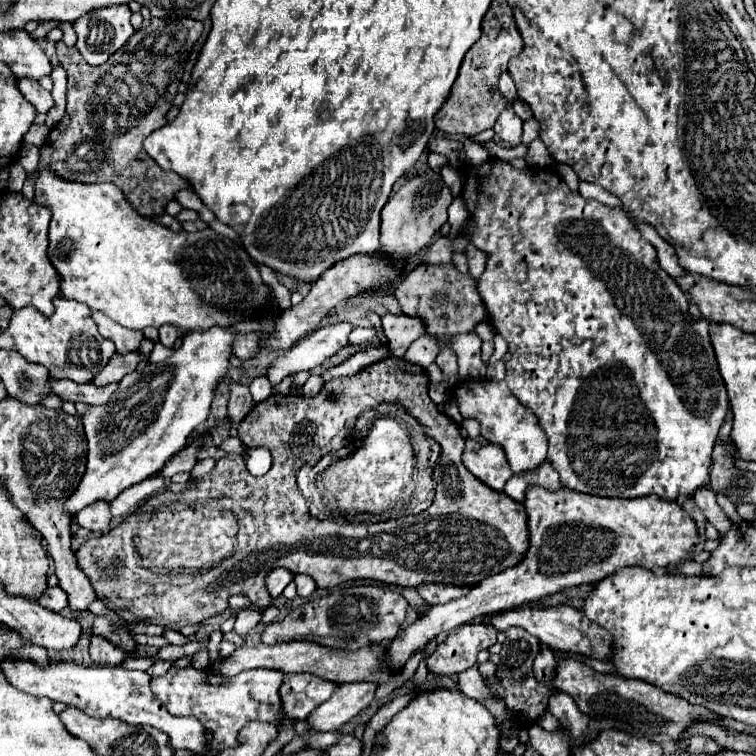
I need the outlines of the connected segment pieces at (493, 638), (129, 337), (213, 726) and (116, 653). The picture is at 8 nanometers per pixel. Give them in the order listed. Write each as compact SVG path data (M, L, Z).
M465 624L453 630L426 664L429 672L451 676L464 672L475 665L477 654L497 642L497 630L485 624Z
M93 312L93 320L99 326L101 336L111 340L119 354L129 354L139 348L139 344L143 340L143 332L123 328L121 324L115 324L111 318L107 318L103 312Z
M171 666L165 676L151 676L153 694L167 706L173 716L195 716L213 734L213 742L225 748L239 746L239 732L251 720L275 722L281 720L279 684L283 674L277 670L245 670L233 678L223 678L215 672L199 672L193 668Z
M95 634L91 636L89 652L91 652L93 662L101 664L101 666L119 666L123 662L123 658L125 658L125 652L119 646L115 646L107 638L95 636Z

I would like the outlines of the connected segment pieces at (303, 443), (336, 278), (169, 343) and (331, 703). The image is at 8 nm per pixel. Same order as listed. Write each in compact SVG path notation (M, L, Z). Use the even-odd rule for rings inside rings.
M385 358L381 362L375 362L373 366L363 368L357 376L351 378L333 378L325 384L325 388L315 398L307 396L283 396L283 394L271 394L261 404L255 404L251 412L243 418L243 422L237 426L239 438L247 446L265 446L273 454L273 466L271 470L255 478L247 472L243 460L239 456L221 456L213 470L205 476L193 478L191 486L179 494L173 494L169 490L155 494L149 498L149 508L159 508L159 504L175 504L175 500L221 500L229 498L233 502L233 512L239 516L239 552L233 552L227 560L221 560L215 568L209 568L207 572L199 572L199 576L191 580L175 580L175 578L163 578L163 576L147 576L147 572L141 572L139 568L131 570L127 568L127 552L123 552L123 540L127 540L127 530L131 522L121 522L117 528L109 530L103 536L91 536L85 544L81 544L77 552L79 568L87 574L91 580L91 586L97 592L97 598L105 602L107 608L119 612L133 614L139 622L153 622L159 626L167 626L171 630L179 630L185 624L199 624L215 614L221 614L227 608L227 600L233 594L245 594L253 606L267 608L271 604L269 592L263 586L265 576L275 568L287 568L293 574L309 574L319 588L333 588L347 580L355 578L371 578L385 584L397 584L397 586L411 586L417 588L419 584L431 584L431 582L447 582L453 586L475 586L479 580L485 580L487 576L499 574L523 560L529 548L529 530L527 530L527 512L521 502L511 500L505 492L495 492L487 488L483 482L479 482L461 462L461 452L465 446L465 440L459 434L459 426L441 414L437 406L431 402L427 394L429 378L419 368L413 366L401 358ZM333 392L337 400L327 400L327 394ZM381 396L385 396L385 402L401 404L421 426L427 428L427 434L435 438L441 444L441 456L437 460L437 466L433 470L433 478L437 482L435 500L429 510L417 514L417 516L401 516L391 518L383 524L351 524L347 520L317 520L309 514L307 502L301 496L297 488L297 472L301 466L317 464L321 456L325 454L331 440L347 426L351 418L361 416L365 410L375 408L381 404Z
M357 254L357 256L351 256L347 260L337 262L327 272L323 272L323 276L311 286L311 292L307 294L307 298L303 298L301 304L291 306L287 310L281 310L283 316L279 312L279 320L275 320L275 332L271 336L267 336L267 340L263 340L259 344L259 348L261 350L291 348L301 336L307 336L309 332L313 332L331 308L343 304L347 298L351 298L351 296L355 296L363 290L373 290L373 288L385 286L387 282L393 282L395 280L395 270L397 270L395 264L391 264L391 262L385 264L385 260L369 256L369 254Z
M165 326L163 330L159 330L159 334L161 334L161 344L165 346L165 348L173 348L173 344L175 344L175 340L177 340L177 332L175 332L175 328L173 326Z
M373 680L341 684L335 688L327 702L323 702L317 710L309 714L307 722L319 732L339 730L345 722L349 722L353 716L357 716L371 704L379 686L381 684L375 684Z

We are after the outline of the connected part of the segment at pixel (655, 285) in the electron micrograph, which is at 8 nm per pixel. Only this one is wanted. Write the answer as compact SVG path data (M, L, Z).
M489 158L487 162L483 162L481 166L461 166L459 168L459 174L463 176L463 190L461 190L461 198L465 202L465 208L469 212L469 218L467 222L459 228L459 232L463 232L471 244L475 244L479 250L483 250L489 258L487 258L487 268L485 272L481 274L481 278L477 280L477 286L479 286L479 294L487 306L487 312L491 316L491 324L493 328L497 330L497 334L501 334L507 342L509 342L509 352L511 352L511 360L507 362L507 376L505 376L505 382L509 386L509 390L519 398L521 404L525 404L527 408L531 408L537 418L539 418L539 426L545 430L547 434L547 440L549 440L549 452L547 452L547 458L551 460L551 464L555 466L555 470L559 472L561 476L561 484L571 488L571 490L577 490L577 492L585 492L585 494L593 494L593 496L609 496L609 498L639 498L639 496L649 496L649 494L655 494L655 496L661 496L663 500L677 500L679 496L693 496L695 490L699 488L705 488L709 486L709 466L711 466L711 452L713 452L713 446L715 446L715 440L717 440L717 434L719 434L719 428L721 424L725 422L727 418L727 412L729 412L729 400L727 400L727 392L725 392L725 384L721 380L721 374L719 374L719 368L717 368L717 360L715 360L715 352L713 352L713 346L711 346L711 340L709 340L709 322L707 320L695 320L691 314L689 314L689 298L687 294L675 284L675 280L659 266L657 262L657 252L655 248L641 236L641 232L635 228L635 224L623 214L621 208L611 208L611 206L603 206L601 202L597 200L587 200L577 192L569 190L569 186L563 182L563 178L551 170L551 168L525 168L525 170L517 170L513 168L509 162L505 160L499 160L499 158Z

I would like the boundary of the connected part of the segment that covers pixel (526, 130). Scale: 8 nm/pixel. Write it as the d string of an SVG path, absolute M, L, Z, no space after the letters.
M531 118L531 120L527 120L527 122L523 124L523 136L521 136L521 142L523 142L525 146L529 146L537 136L539 136L539 122L537 122L535 118Z

